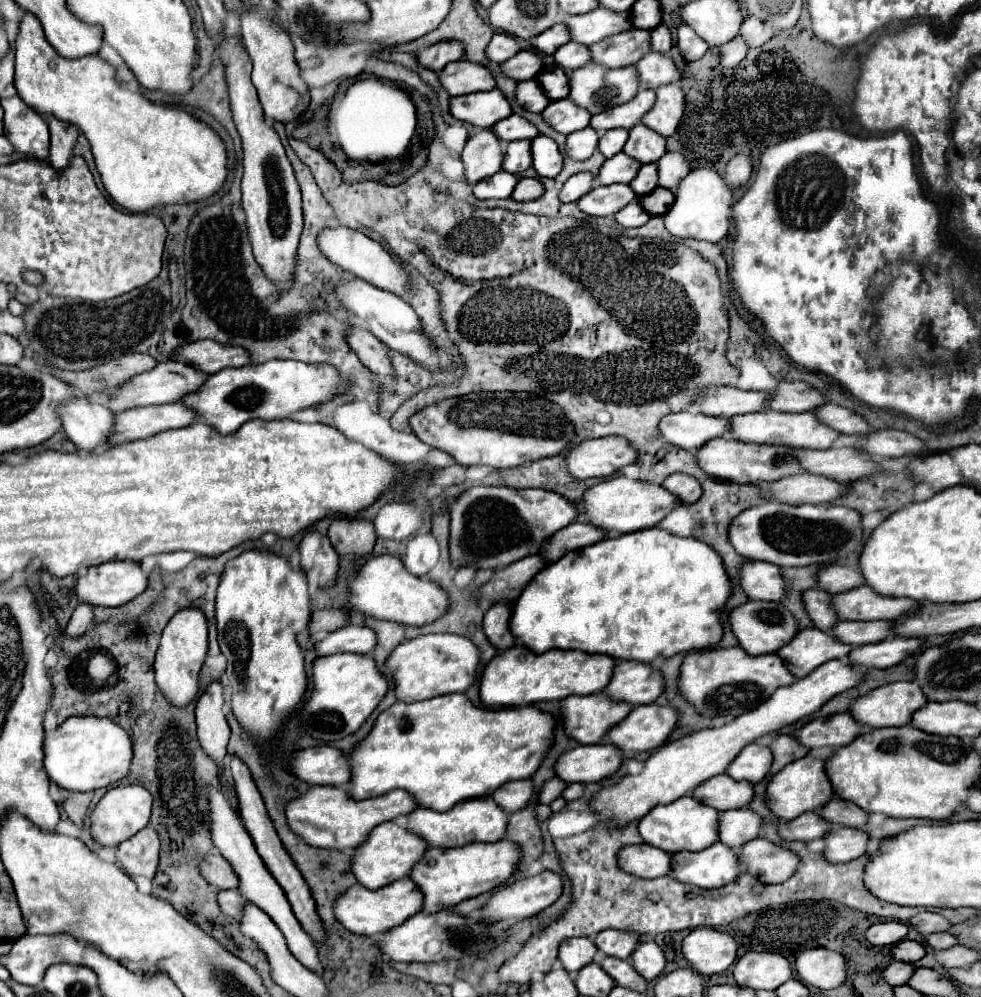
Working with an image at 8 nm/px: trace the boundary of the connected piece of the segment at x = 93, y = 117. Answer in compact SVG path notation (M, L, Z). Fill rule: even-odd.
M25 14L15 40L15 88L19 98L35 112L67 122L85 134L105 190L119 206L133 214L143 214L159 206L203 202L215 196L225 184L229 172L227 150L221 136L209 124L177 106L153 104L139 90L127 90L117 80L117 68L99 54L81 58L59 56L47 42L43 28L33 14Z

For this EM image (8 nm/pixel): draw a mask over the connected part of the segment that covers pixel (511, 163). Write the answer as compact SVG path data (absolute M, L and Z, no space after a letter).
M517 140L517 142L507 144L503 170L511 172L511 174L519 174L519 172L527 170L531 164L533 164L531 140Z

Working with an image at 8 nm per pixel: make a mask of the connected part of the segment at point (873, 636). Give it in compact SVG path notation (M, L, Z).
M839 622L831 630L835 638L843 640L845 644L851 646L865 646L865 644L875 644L881 640L887 640L889 636L895 636L893 622Z

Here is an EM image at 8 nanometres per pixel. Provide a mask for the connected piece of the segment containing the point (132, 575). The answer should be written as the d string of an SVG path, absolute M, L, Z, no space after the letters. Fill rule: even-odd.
M111 560L89 568L77 578L75 592L81 602L95 606L123 606L147 590L149 574L137 562Z

